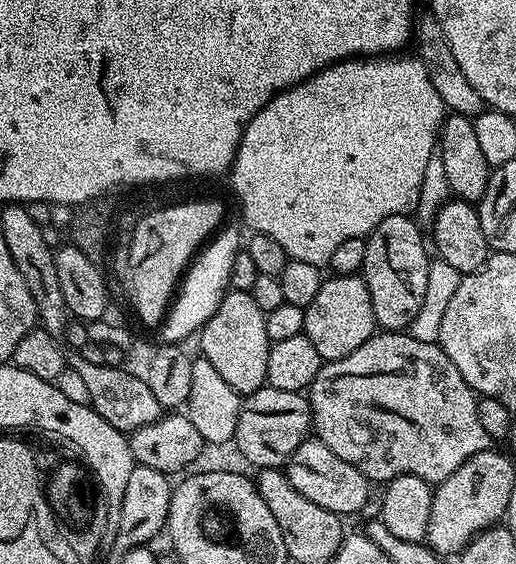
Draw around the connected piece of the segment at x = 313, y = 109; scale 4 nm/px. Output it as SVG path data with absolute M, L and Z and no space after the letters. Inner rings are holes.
M381 54L378 56L365 56L341 60L339 64L332 64L329 68L322 68L308 80L301 84L294 84L285 88L283 92L276 93L271 102L249 124L245 124L244 133L240 139L240 145L236 156L232 159L230 177L232 176L232 188L240 199L240 212L244 220L249 224L252 232L266 234L266 238L274 238L290 260L298 262L310 262L321 266L327 265L330 254L346 238L358 238L367 236L376 229L378 222L382 222L391 216L403 216L415 213L416 203L419 200L419 191L422 190L422 178L425 177L426 164L431 160L438 148L438 133L444 122L446 109L438 93L430 82L424 62L415 55L408 54Z

